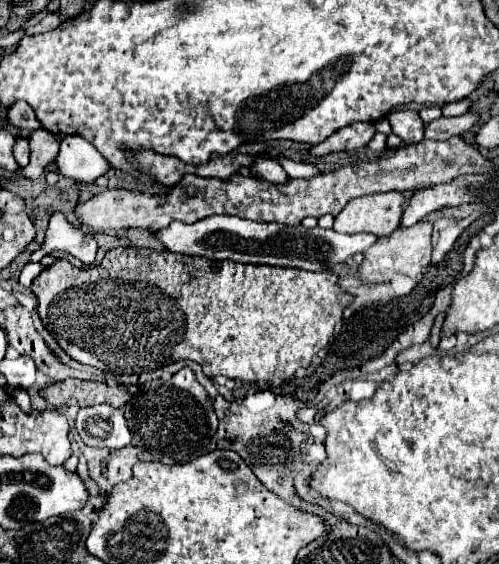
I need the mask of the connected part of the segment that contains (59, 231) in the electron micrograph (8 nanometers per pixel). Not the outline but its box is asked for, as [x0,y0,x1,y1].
[32,212,98,264]

